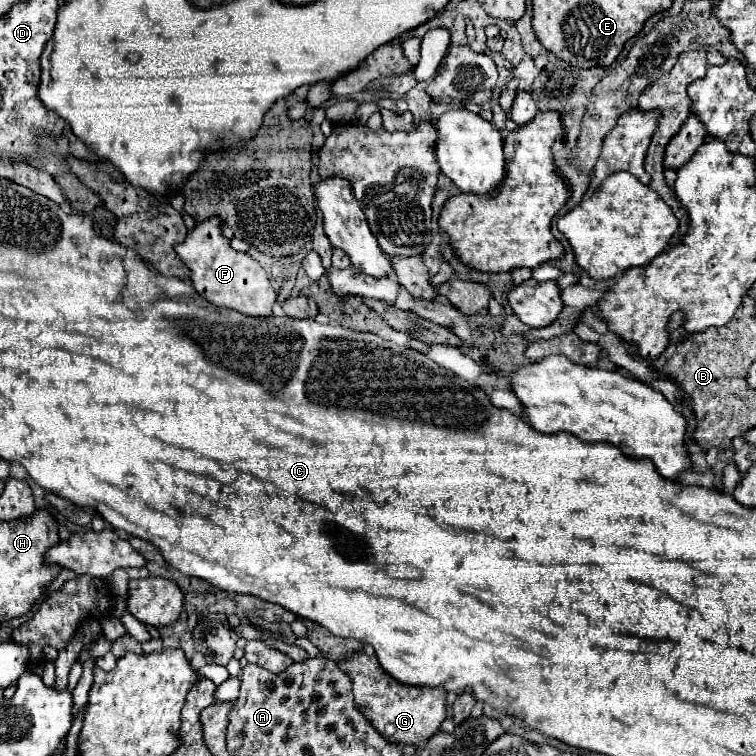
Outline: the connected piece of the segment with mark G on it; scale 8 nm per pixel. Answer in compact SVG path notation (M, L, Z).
M362 651L354 653L352 657L344 657L338 661L338 665L354 683L354 703L386 741L396 745L420 745L430 739L446 719L444 687L412 687L398 683L384 673L376 655L366 655Z

